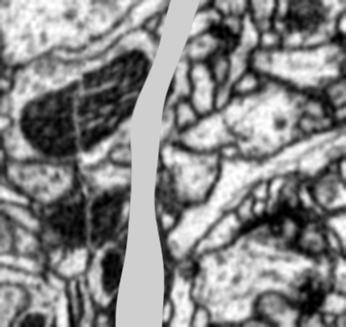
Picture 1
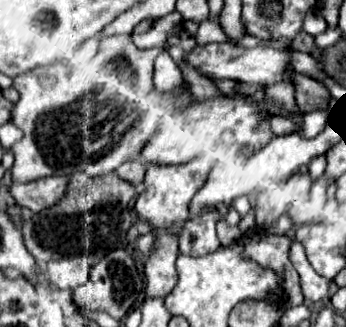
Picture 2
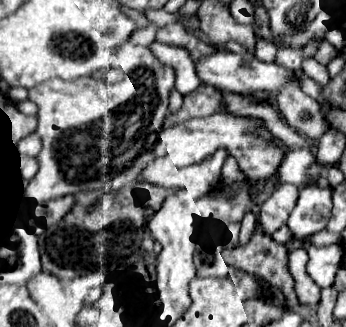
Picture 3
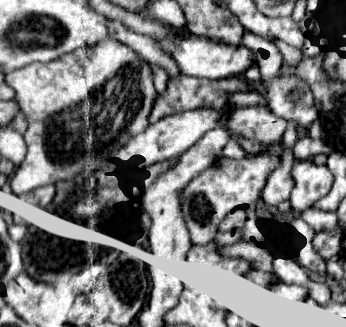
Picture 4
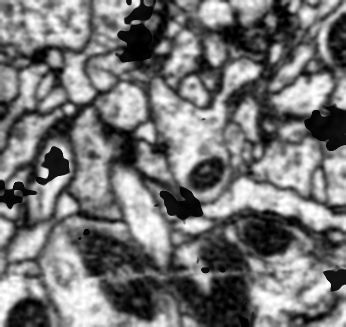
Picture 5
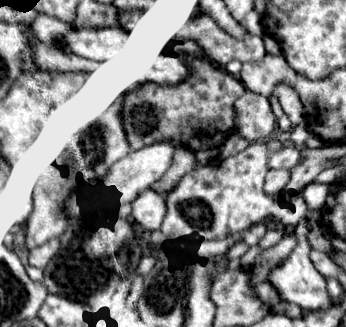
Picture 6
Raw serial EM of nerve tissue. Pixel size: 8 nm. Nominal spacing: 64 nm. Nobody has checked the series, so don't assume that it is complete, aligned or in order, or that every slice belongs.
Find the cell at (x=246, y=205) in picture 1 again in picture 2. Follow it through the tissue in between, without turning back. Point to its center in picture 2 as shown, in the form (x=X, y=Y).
(x=228, y=235)

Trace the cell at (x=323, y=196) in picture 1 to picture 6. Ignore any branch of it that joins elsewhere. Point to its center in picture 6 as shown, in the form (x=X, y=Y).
(x=286, y=157)

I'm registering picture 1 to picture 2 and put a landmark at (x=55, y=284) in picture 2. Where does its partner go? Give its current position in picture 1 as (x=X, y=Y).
(x=61, y=274)

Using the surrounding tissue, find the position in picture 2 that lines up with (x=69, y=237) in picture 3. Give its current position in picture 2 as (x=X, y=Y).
(x=54, y=221)

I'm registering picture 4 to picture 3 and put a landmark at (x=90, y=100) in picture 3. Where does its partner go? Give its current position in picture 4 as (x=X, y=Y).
(x=69, y=81)

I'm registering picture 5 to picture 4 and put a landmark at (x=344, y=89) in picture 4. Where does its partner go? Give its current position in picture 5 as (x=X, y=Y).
(x=91, y=19)

